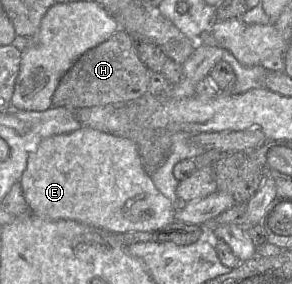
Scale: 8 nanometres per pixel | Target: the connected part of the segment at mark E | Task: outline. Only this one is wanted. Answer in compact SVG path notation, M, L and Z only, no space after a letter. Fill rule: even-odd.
M87 126L43 139L29 155L20 183L30 213L48 220L73 220L108 234L157 232L175 221L176 206L155 187L144 169L137 144L129 137Z

